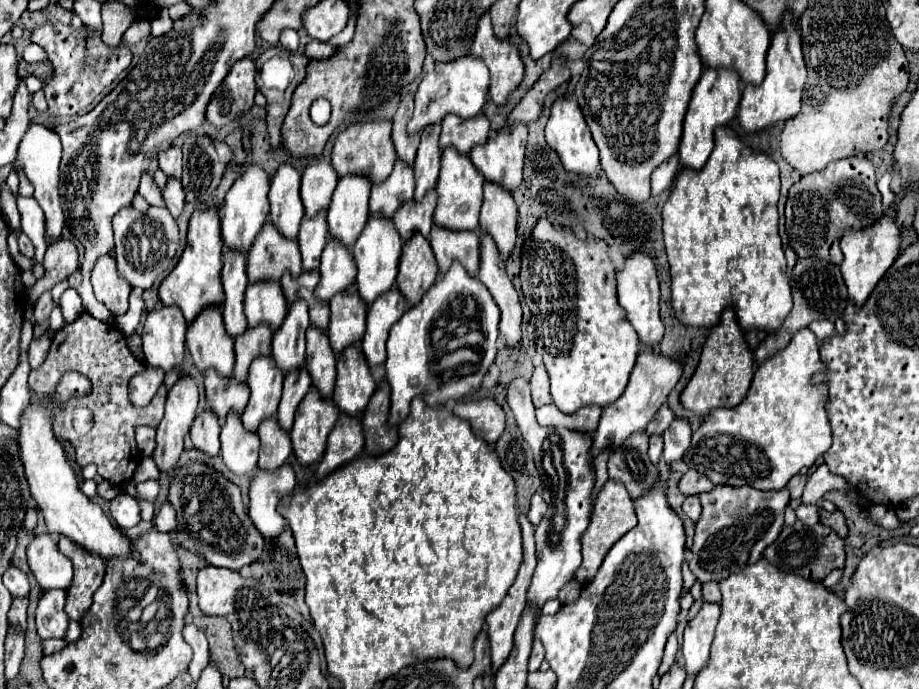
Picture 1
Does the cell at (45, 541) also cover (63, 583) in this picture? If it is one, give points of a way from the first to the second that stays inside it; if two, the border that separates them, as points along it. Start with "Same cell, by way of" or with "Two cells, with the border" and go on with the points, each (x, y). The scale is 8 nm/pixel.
Same cell, by way of (49, 575)

